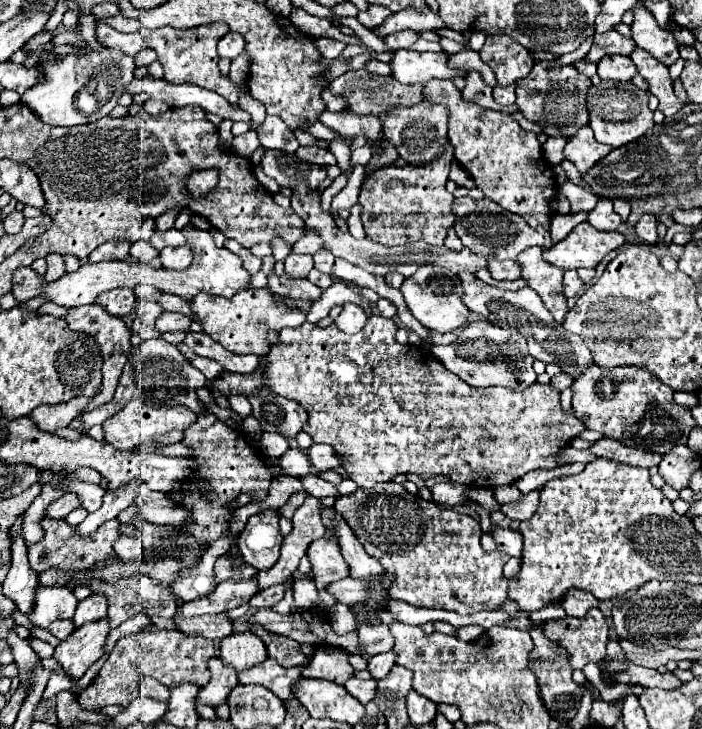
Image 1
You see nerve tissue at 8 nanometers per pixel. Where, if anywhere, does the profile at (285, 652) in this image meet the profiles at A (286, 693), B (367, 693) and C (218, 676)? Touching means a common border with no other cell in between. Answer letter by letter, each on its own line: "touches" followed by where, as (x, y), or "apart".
A: touches (284, 666)
B: apart
C: apart

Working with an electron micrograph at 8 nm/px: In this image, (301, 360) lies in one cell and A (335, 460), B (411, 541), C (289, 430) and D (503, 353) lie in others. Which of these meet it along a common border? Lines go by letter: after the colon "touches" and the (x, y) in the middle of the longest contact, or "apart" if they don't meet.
A: touches (335, 450)
B: touches (374, 484)
C: touches (287, 398)
D: touches (470, 384)

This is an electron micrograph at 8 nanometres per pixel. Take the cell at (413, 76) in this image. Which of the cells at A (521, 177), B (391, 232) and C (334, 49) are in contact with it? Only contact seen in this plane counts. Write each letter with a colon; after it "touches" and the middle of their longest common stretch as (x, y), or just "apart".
A: touches (437, 78)
B: apart
C: apart

